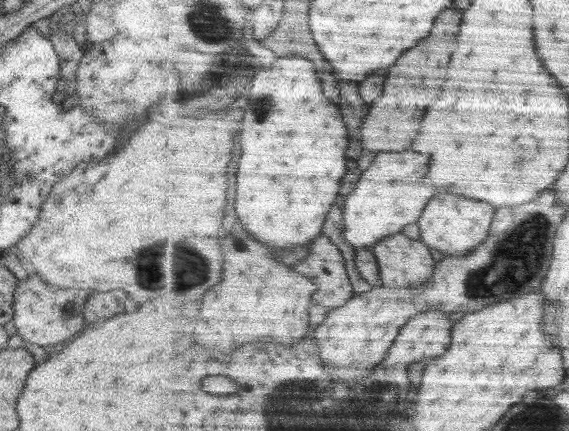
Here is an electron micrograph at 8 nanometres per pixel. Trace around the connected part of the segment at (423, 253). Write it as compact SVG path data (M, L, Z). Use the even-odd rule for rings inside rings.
M402 232L381 240L372 250L378 257L383 286L387 288L422 288L434 278L436 258L430 247L421 240L414 240Z

